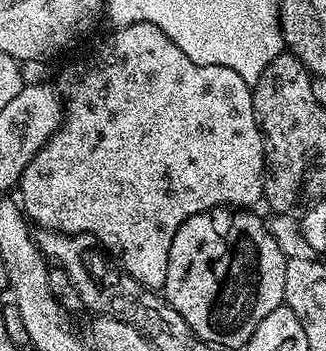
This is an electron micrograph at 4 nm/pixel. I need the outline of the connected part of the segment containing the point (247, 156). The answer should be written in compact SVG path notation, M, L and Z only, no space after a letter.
M132 24L130 28L112 31L112 36L104 42L103 56L87 56L80 64L75 64L68 74L71 85L62 89L61 95L65 101L63 124L41 146L41 150L25 166L23 176L17 185L21 197L21 207L28 220L43 228L56 228L59 232L84 232L87 236L96 236L116 261L120 260L122 271L127 272L144 288L162 289L165 282L165 270L169 266L169 246L173 242L173 234L189 218L202 212L209 212L224 206L235 210L247 210L255 203L263 200L263 133L259 120L255 116L255 97L252 85L237 74L237 70L229 70L229 66L205 66L193 62L178 48L163 42L158 48L155 45L157 29L153 24Z

